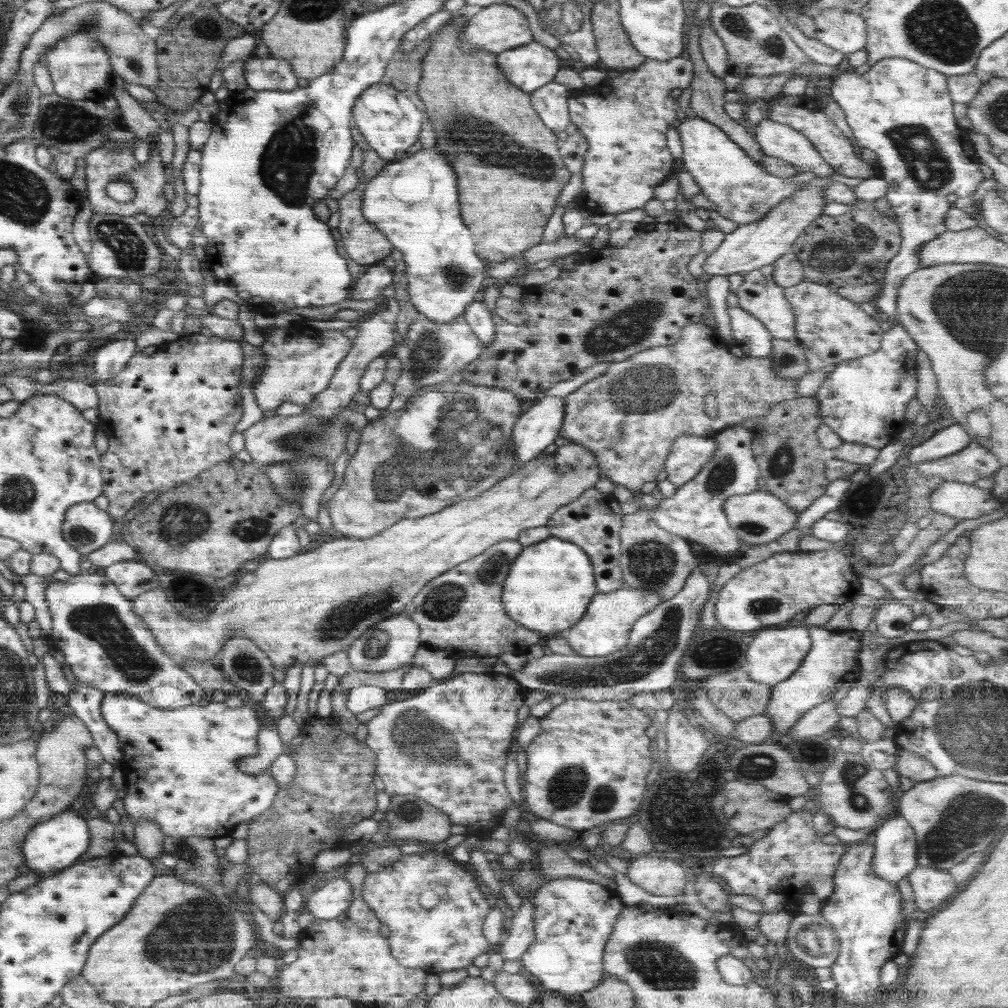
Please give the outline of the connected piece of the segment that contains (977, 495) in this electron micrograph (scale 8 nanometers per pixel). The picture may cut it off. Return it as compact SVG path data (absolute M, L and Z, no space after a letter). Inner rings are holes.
M942 481L942 484L930 494L933 512L961 520L978 518L996 510L1000 505L1002 504L994 499L990 490L964 482Z

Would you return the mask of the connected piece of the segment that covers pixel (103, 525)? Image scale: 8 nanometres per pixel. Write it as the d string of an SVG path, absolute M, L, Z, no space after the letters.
M93 502L71 506L66 512L62 526L63 537L84 555L94 553L95 550L98 550L104 544L108 544L110 536L114 534L112 530L114 530L114 522L112 522L110 515L106 514L102 509L98 510Z

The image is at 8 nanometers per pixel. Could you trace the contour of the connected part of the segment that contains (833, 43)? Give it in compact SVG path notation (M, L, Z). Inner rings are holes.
M829 8L812 20L815 22L815 38L822 44L846 56L865 48L866 21L859 13Z

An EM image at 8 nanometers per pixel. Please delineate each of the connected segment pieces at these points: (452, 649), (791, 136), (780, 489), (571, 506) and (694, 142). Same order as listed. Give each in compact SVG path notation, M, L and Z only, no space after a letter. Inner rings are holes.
M502 540L428 582L403 611L420 627L418 638L422 646L442 651L456 660L486 656L500 658L506 653L523 655L532 645L542 644L545 637L540 632L512 621L502 607L504 582L522 549L517 540Z
M764 118L751 131L764 155L780 158L798 168L798 172L811 172L818 178L830 178L835 173L834 168L824 162L818 154L819 150L816 150L810 140L790 126Z
M799 396L773 406L763 423L752 429L755 438L751 449L760 474L766 480L765 490L800 513L820 498L831 483L825 475L828 453L820 446L815 433L822 423L819 400L815 396Z
M594 487L583 492L576 500L561 506L548 519L547 527L551 536L576 543L593 564L595 590L598 595L616 592L624 586L619 565L621 557L621 538L619 535L623 523L620 504L608 493L599 492Z
M686 118L678 126L678 134L683 143L682 161L686 172L694 177L696 184L708 200L714 202L720 216L746 225L762 220L783 200L791 197L804 182L790 181L768 174L758 162L748 158L744 150L720 128L700 118Z

